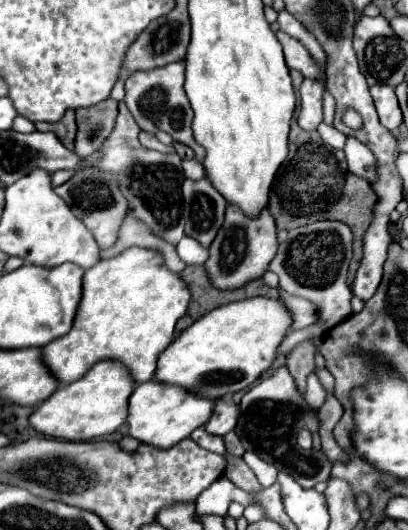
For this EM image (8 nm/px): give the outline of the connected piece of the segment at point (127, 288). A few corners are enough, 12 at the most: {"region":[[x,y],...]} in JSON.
{"region":[[158,250],[86,270],[74,326],[42,348],[62,384],[122,360],[138,384],[190,290]]}

